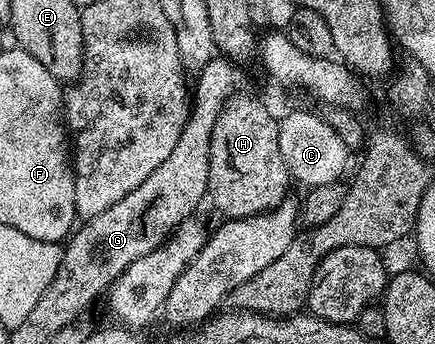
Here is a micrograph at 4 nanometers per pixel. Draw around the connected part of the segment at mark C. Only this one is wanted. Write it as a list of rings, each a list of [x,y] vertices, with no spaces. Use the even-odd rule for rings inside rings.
[[[291,110],[284,118],[278,119],[281,160],[285,160],[287,173],[303,185],[310,188],[330,182],[338,182],[347,170],[349,148],[345,140],[329,123],[326,117],[310,114],[307,110]]]

